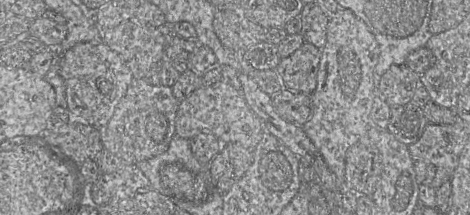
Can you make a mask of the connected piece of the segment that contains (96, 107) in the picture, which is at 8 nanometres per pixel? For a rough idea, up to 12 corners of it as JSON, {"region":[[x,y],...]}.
{"region":[[102,42],[59,57],[66,108],[100,128],[133,80]]}

